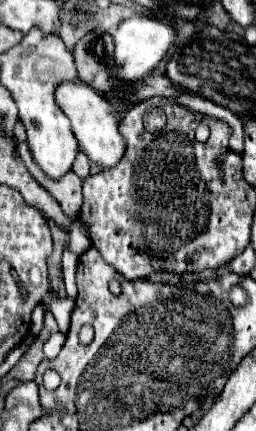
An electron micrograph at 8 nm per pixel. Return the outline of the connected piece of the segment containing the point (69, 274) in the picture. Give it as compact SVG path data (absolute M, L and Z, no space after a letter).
M65 248L65 250L63 250L63 280L65 280L67 296L69 296L71 300L75 300L75 296L77 296L75 272L77 272L77 256L75 256L69 248Z

